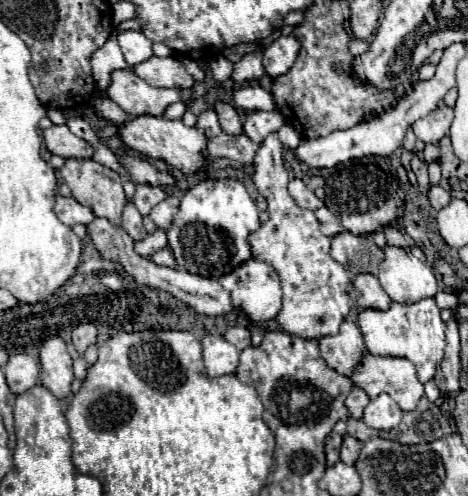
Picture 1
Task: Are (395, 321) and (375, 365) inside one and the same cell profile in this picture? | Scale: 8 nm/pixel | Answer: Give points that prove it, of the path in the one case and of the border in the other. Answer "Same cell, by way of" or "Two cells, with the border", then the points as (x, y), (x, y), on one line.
Two cells, with the border (369, 353), (374, 356), (409, 360), (416, 369), (417, 379), (425, 385)

